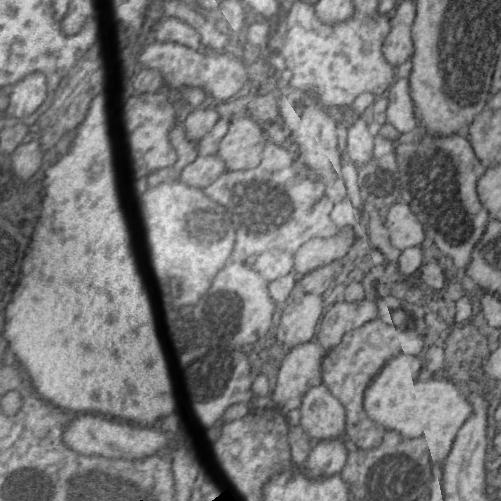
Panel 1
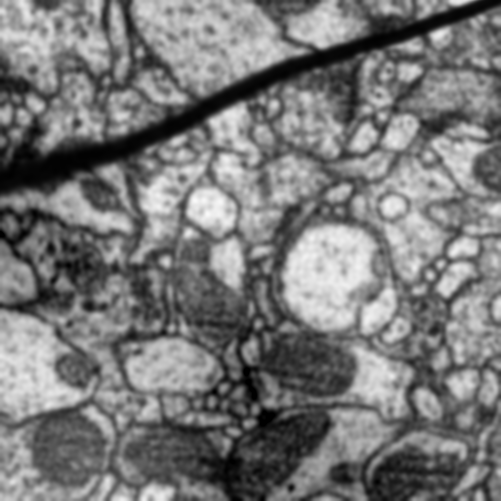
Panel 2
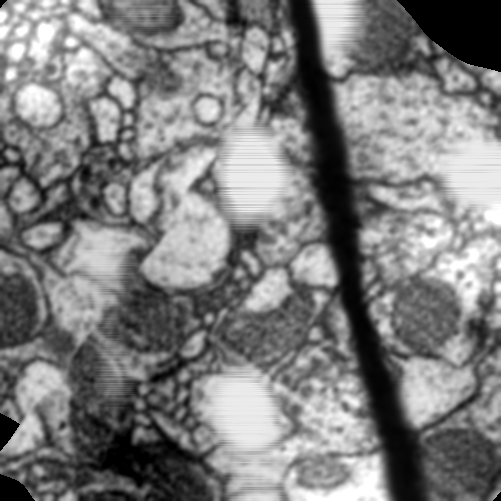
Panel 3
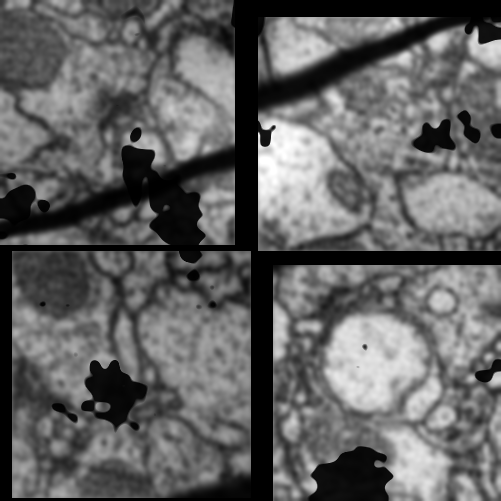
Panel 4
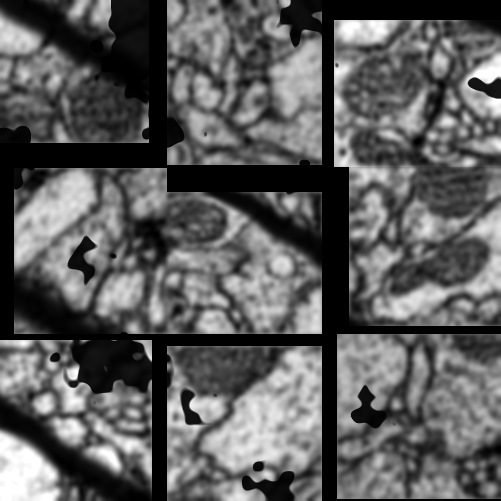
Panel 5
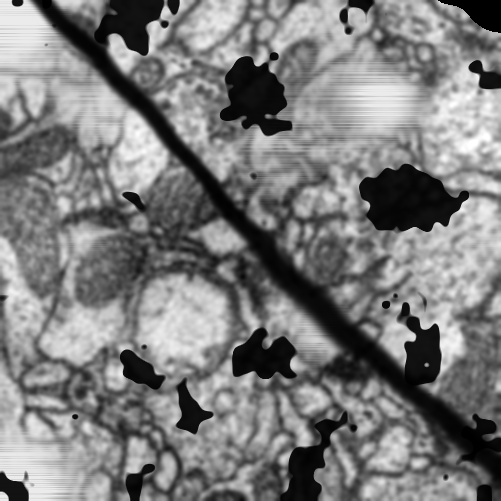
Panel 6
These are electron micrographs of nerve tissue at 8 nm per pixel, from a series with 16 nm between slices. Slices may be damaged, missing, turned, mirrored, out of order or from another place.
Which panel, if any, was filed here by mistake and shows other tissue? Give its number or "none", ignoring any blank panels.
1

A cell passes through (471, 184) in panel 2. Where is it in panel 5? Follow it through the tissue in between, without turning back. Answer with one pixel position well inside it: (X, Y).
(189, 222)

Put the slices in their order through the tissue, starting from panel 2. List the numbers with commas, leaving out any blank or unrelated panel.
2, 3, 4, 5, 6

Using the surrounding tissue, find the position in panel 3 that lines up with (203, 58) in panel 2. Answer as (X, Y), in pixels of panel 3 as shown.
(394, 147)

